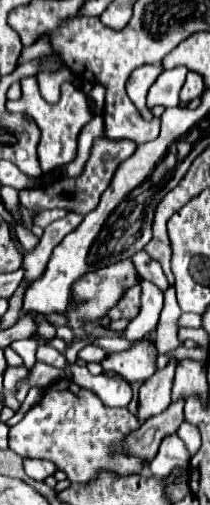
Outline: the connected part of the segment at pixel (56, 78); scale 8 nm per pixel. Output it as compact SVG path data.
M62 66L60 70L56 70L56 72L40 72L38 74L38 82L40 82L40 92L42 92L42 96L50 102L50 104L56 104L58 100L60 100L60 86L62 86L62 82L66 82L66 80L70 80L72 78L72 72L66 68L66 66Z

